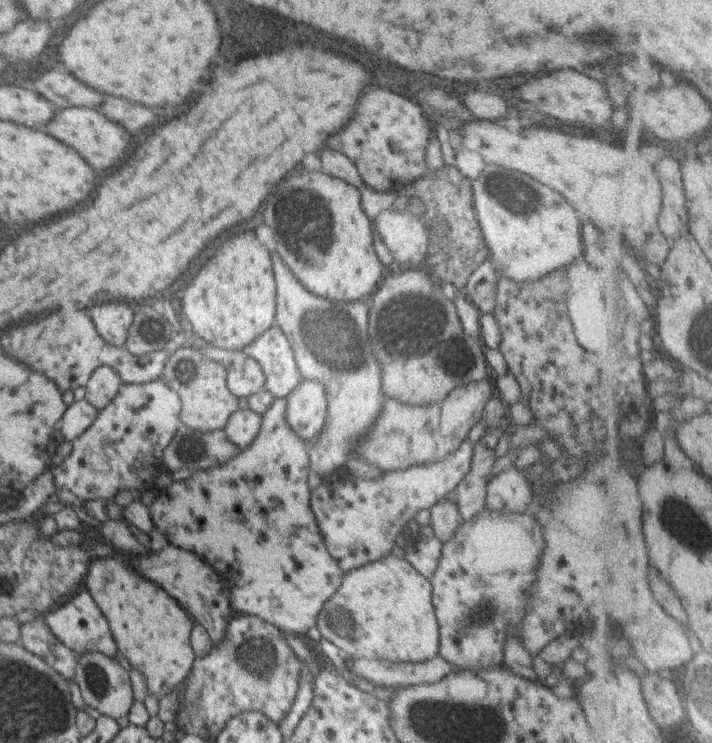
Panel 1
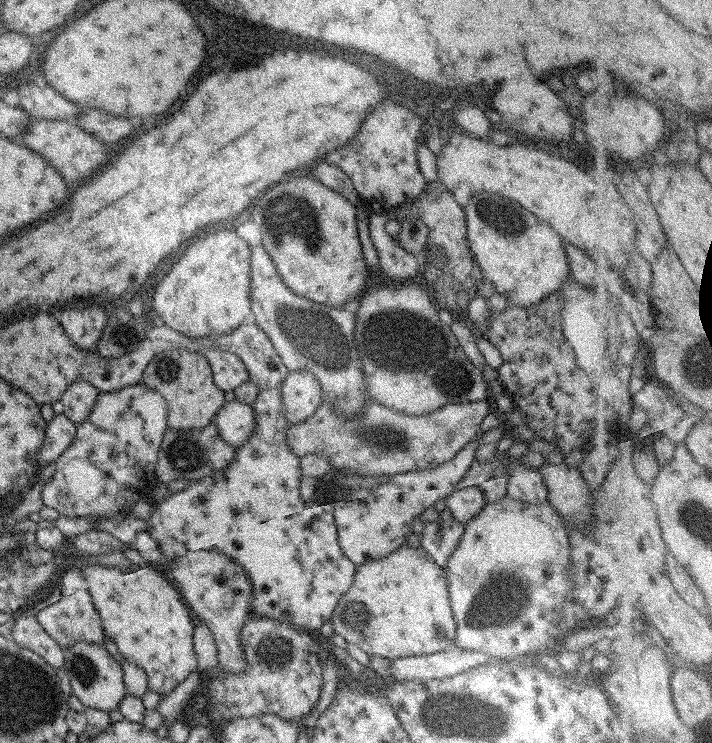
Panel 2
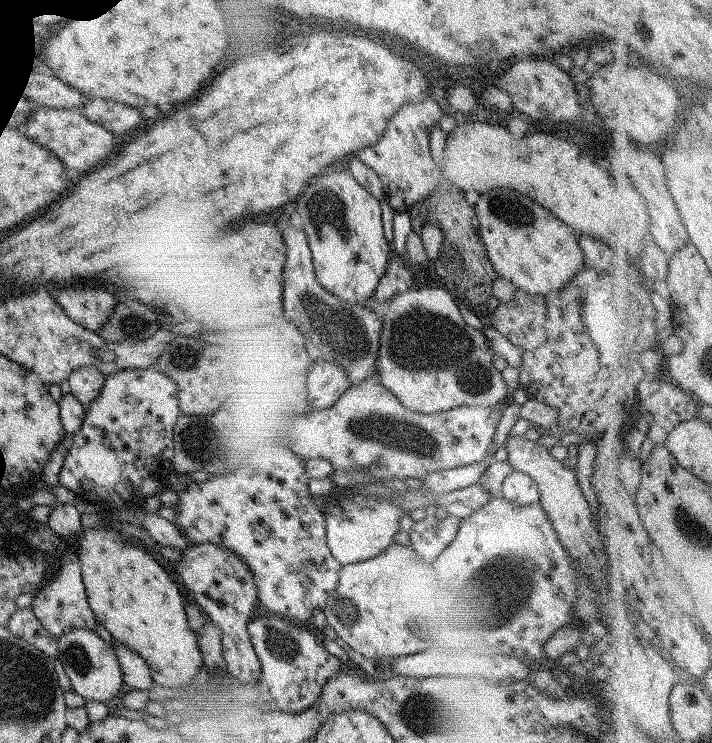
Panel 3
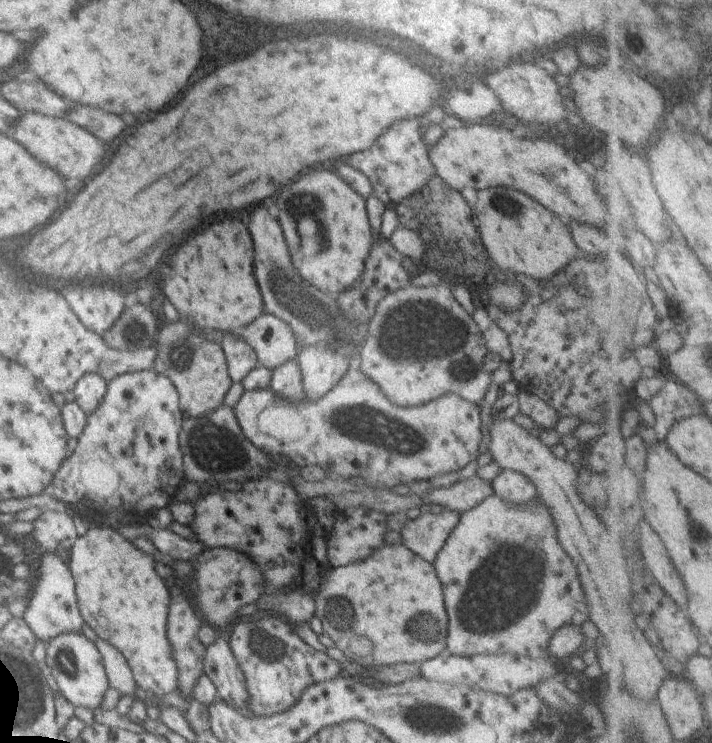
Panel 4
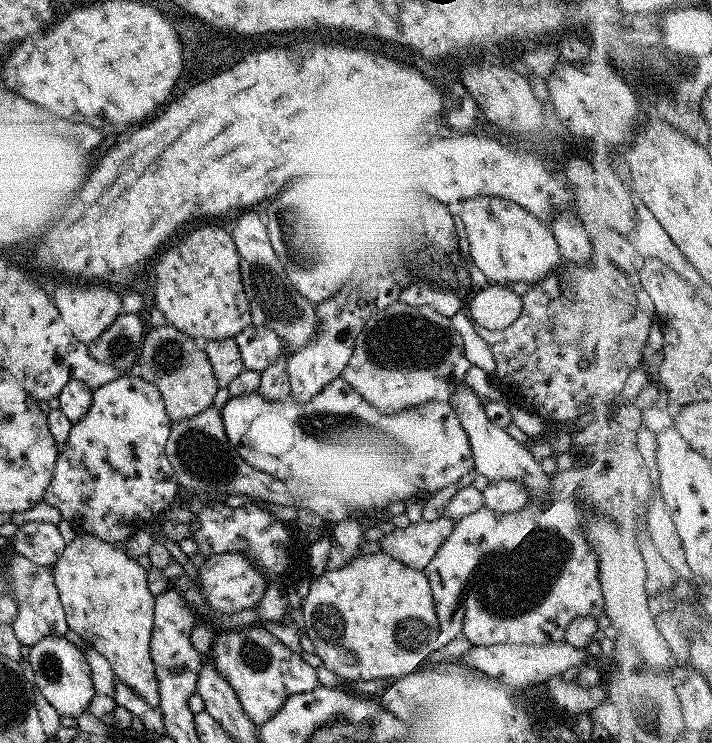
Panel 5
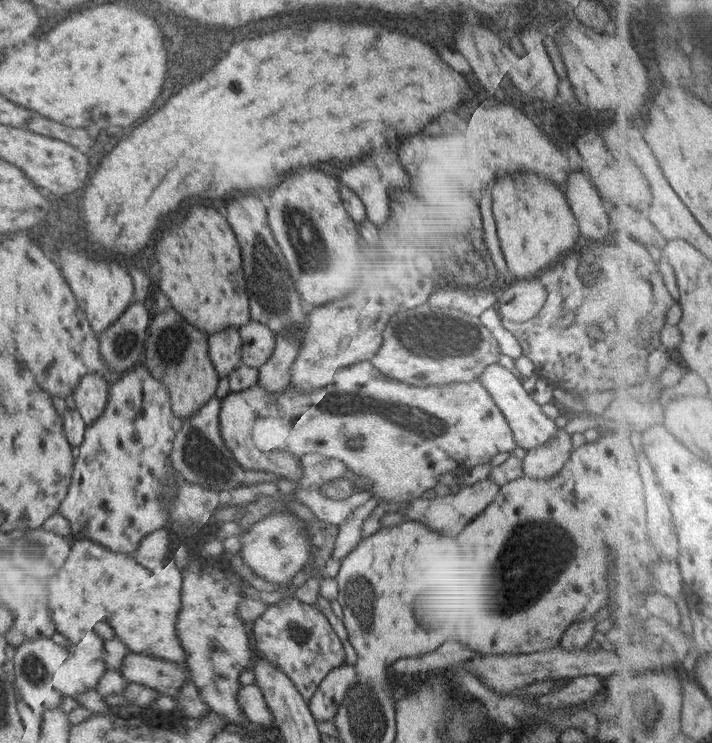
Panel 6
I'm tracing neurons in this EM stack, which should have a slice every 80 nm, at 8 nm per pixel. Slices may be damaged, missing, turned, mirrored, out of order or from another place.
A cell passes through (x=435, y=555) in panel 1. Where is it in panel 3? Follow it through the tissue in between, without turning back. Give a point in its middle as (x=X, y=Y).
(x=429, y=536)

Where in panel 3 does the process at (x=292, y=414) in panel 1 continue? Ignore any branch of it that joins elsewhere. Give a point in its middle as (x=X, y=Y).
(x=326, y=381)

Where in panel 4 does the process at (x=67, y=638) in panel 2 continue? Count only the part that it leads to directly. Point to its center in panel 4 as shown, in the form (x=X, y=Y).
(x=52, y=609)

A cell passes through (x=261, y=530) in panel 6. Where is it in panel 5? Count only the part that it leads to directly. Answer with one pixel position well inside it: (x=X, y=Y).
(x=230, y=583)

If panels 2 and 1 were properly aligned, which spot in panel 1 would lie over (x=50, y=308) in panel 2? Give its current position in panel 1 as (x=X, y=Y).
(x=82, y=298)

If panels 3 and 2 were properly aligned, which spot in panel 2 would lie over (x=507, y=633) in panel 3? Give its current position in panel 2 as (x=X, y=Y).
(x=524, y=629)

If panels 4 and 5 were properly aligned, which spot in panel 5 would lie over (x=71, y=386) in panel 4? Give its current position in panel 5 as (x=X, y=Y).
(x=58, y=398)

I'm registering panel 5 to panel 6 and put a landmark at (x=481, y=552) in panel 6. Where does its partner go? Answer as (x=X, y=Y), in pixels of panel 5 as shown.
(x=453, y=581)

